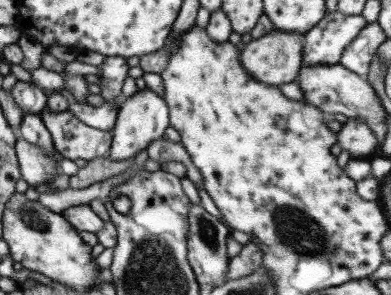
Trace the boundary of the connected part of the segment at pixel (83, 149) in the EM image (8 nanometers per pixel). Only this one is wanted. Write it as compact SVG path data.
M46 106L40 115L50 131L55 148L64 159L90 161L109 154L113 131L88 126L70 110L52 112Z

